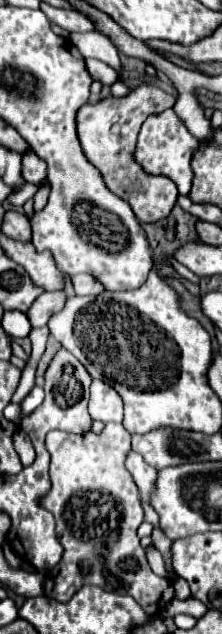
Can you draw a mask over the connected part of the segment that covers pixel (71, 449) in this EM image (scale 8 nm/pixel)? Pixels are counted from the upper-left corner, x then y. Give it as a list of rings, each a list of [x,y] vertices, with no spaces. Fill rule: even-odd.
[[[107,423],[105,430],[97,436],[93,432],[69,434],[52,430],[45,438],[45,448],[50,454],[49,476],[51,492],[43,498],[43,506],[55,516],[57,536],[65,548],[61,562],[45,576],[45,594],[53,600],[67,602],[71,596],[85,584],[99,586],[109,592],[133,596],[147,614],[161,612],[175,596],[173,582],[151,572],[145,550],[139,544],[137,528],[143,522],[143,508],[139,506],[139,492],[131,474],[125,470],[123,460],[131,450],[129,432],[125,432],[122,423]],[[79,494],[109,494],[113,504],[121,508],[117,526],[109,528],[87,528],[87,520],[81,520],[81,510],[75,510],[79,504]]]

